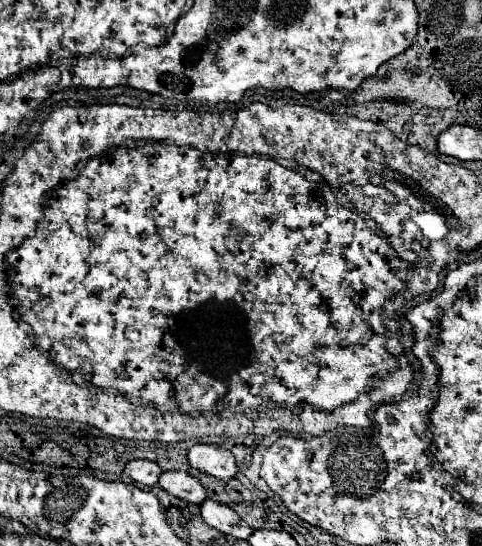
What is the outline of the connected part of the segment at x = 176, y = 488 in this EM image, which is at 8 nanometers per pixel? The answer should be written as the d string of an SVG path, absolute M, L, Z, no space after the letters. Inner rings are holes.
M163 472L159 482L157 482L163 490L167 490L171 496L181 498L185 502L191 504L201 504L205 500L205 488L201 486L199 480L195 480L193 476L189 476L187 472Z

